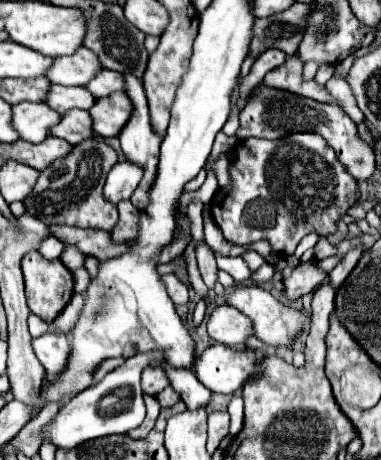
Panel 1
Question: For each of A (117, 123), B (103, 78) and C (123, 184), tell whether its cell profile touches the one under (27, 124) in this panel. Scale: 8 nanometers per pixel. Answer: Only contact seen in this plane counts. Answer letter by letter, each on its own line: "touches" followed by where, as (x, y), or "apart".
A: apart
B: apart
C: apart

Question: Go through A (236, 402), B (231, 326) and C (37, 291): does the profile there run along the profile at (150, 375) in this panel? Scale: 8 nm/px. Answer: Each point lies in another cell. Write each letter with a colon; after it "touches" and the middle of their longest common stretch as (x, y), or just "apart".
A: apart
B: apart
C: apart

